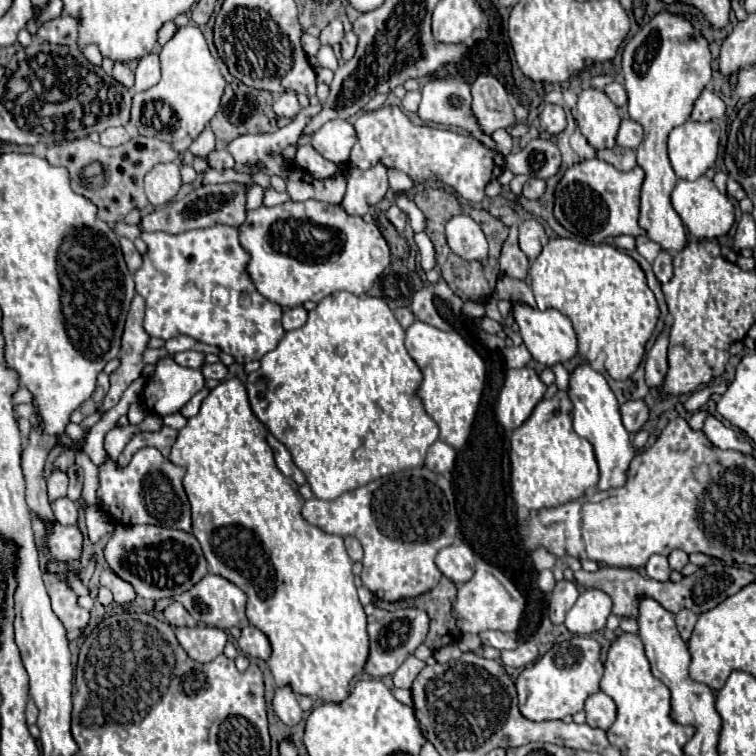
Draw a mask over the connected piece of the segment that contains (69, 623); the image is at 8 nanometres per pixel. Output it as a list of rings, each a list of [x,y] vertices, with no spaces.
[[[44,575],[44,583],[48,585],[48,595],[52,599],[54,613],[66,625],[68,639],[70,641],[76,639],[82,633],[82,629],[88,625],[90,613],[78,607],[76,593],[58,575]]]

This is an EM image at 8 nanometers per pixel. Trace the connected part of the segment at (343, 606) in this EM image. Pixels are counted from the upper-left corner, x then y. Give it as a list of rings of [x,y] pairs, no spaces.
[[[234,377],[234,379],[228,379],[228,381],[220,383],[218,387],[214,387],[210,391],[210,395],[202,401],[198,415],[190,417],[188,423],[178,431],[178,439],[176,439],[176,443],[172,445],[172,451],[170,451],[170,461],[174,465],[180,465],[180,467],[186,469],[184,489],[186,489],[186,495],[188,495],[190,507],[192,507],[192,533],[202,545],[202,551],[204,551],[204,557],[208,561],[210,573],[228,579],[230,583],[234,583],[236,587],[240,587],[248,595],[246,615],[248,615],[248,619],[250,619],[250,623],[254,627],[258,627],[262,633],[268,635],[268,639],[272,643],[272,657],[268,661],[268,667],[270,667],[270,671],[274,675],[276,685],[288,685],[290,683],[294,693],[310,695],[310,697],[316,697],[316,699],[338,703],[338,701],[346,699],[348,685],[350,685],[352,677],[362,671],[362,667],[366,663],[366,657],[368,657],[366,615],[364,615],[362,603],[358,601],[358,595],[356,595],[356,585],[354,585],[354,575],[352,575],[352,559],[348,557],[346,547],[344,547],[344,539],[340,535],[328,535],[322,529],[318,529],[318,527],[314,527],[314,525],[310,525],[308,521],[302,519],[300,509],[302,509],[304,499],[298,493],[298,485],[294,481],[290,481],[290,477],[286,477],[276,467],[274,453],[272,453],[270,445],[266,443],[266,433],[268,433],[266,425],[262,425],[258,421],[258,417],[250,409],[244,385],[240,383],[240,379]]]

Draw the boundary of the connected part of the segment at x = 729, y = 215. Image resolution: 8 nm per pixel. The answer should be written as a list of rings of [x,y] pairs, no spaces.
[[[698,177],[696,181],[678,181],[672,191],[672,207],[690,229],[690,233],[698,239],[714,239],[726,235],[734,223],[734,205],[728,195],[720,193],[712,179]]]

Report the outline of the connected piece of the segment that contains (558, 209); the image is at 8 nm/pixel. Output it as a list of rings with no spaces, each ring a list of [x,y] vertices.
[[[584,159],[566,169],[560,183],[554,189],[554,217],[556,221],[570,231],[574,237],[588,243],[602,243],[608,237],[618,235],[644,235],[638,227],[638,209],[640,209],[640,185],[644,173],[640,167],[630,173],[614,169],[610,163],[600,159]]]

